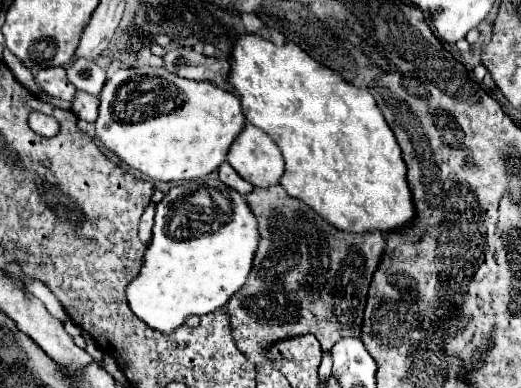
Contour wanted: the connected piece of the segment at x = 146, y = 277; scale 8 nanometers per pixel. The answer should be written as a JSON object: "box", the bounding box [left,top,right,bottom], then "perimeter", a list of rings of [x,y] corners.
{"box":[126,175,258,335],"perimeter":[[[214,175],[206,179],[174,185],[156,205],[150,245],[144,251],[140,273],[126,285],[126,299],[132,313],[162,335],[174,333],[190,315],[206,315],[228,303],[228,299],[246,283],[254,253],[258,249],[258,221],[244,197],[226,187]]]}

